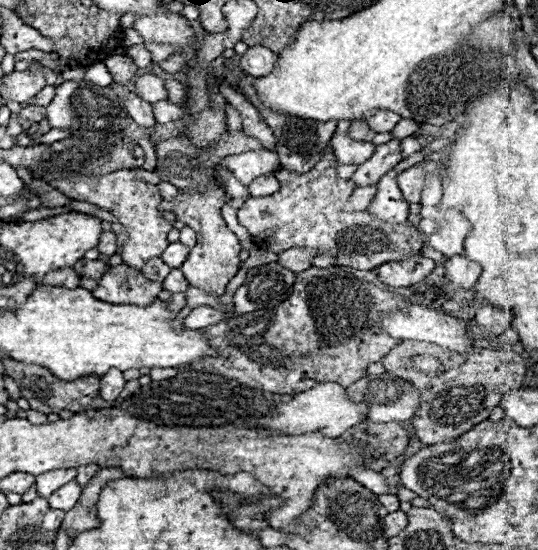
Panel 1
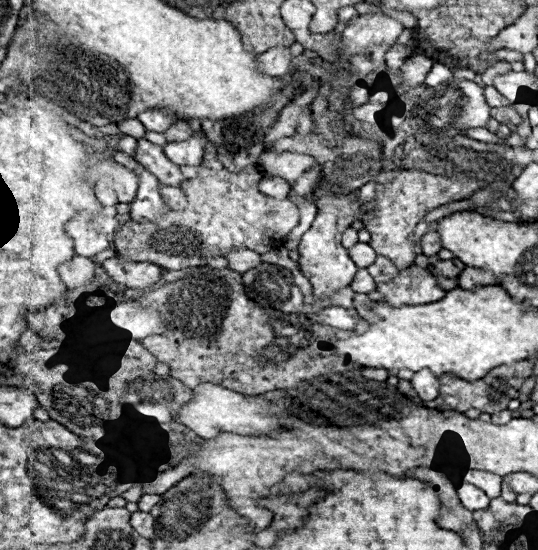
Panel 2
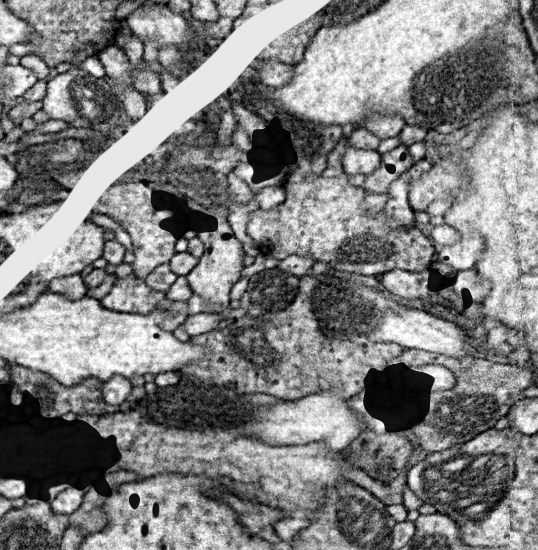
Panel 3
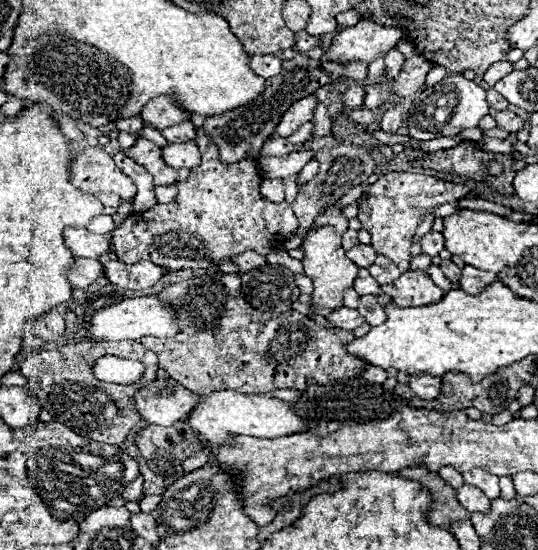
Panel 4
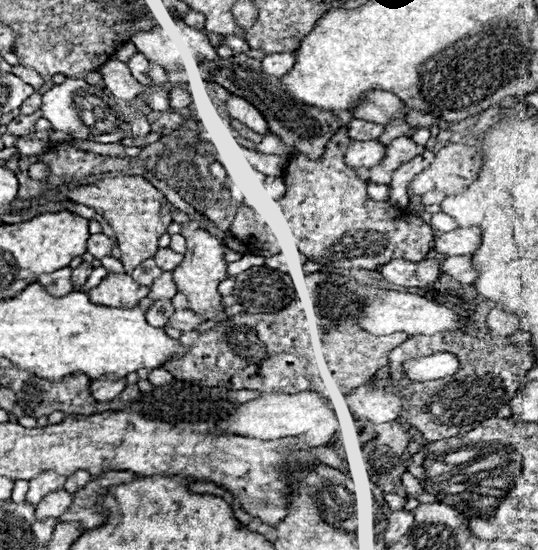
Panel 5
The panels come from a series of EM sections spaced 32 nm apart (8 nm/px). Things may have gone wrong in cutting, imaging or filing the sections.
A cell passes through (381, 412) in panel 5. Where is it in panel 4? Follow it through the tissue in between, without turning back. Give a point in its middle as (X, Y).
(164, 402)

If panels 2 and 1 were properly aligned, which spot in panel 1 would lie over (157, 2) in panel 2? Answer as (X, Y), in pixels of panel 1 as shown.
(380, 2)

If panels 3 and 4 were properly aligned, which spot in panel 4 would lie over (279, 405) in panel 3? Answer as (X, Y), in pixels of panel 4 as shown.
(263, 400)

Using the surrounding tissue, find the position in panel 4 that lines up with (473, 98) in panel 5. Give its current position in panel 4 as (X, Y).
(78, 103)

